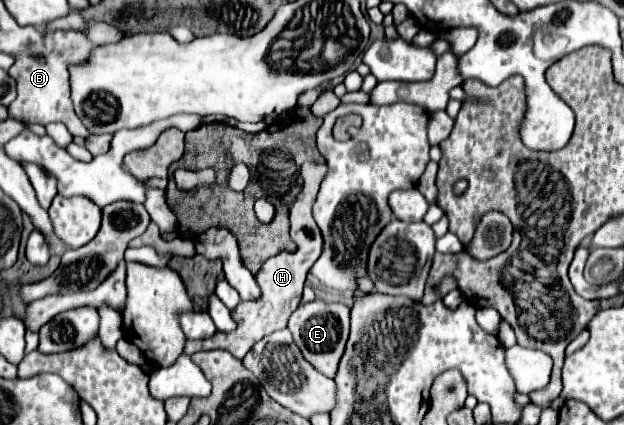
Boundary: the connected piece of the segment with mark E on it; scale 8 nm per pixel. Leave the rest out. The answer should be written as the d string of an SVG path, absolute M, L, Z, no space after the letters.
M313 299L311 303L301 303L291 313L287 329L291 331L293 341L303 353L303 357L323 375L335 377L339 357L345 351L345 343L349 337L349 307L345 303L327 303L321 299Z

